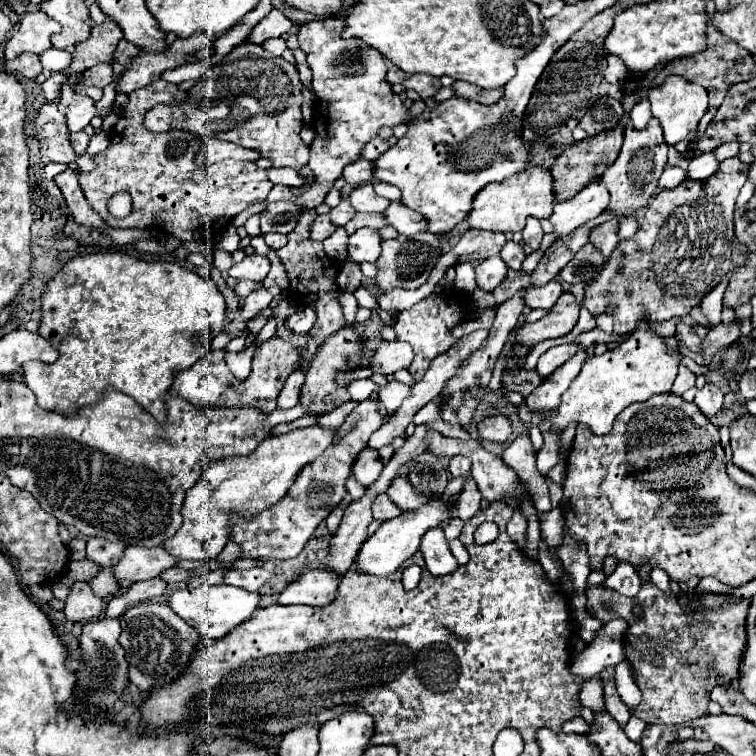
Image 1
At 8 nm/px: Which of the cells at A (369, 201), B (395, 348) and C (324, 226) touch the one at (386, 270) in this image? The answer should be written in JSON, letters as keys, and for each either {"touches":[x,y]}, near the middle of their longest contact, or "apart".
{"A":"apart","B":"apart","C":"apart"}

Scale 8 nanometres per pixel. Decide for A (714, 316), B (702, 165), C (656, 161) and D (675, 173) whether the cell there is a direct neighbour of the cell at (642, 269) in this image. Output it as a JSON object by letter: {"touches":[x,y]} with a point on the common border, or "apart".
{"A":{"touches":[714,286]},"B":{"touches":[705,178]},"C":{"touches":[646,207]},"D":{"touches":[672,187]}}

